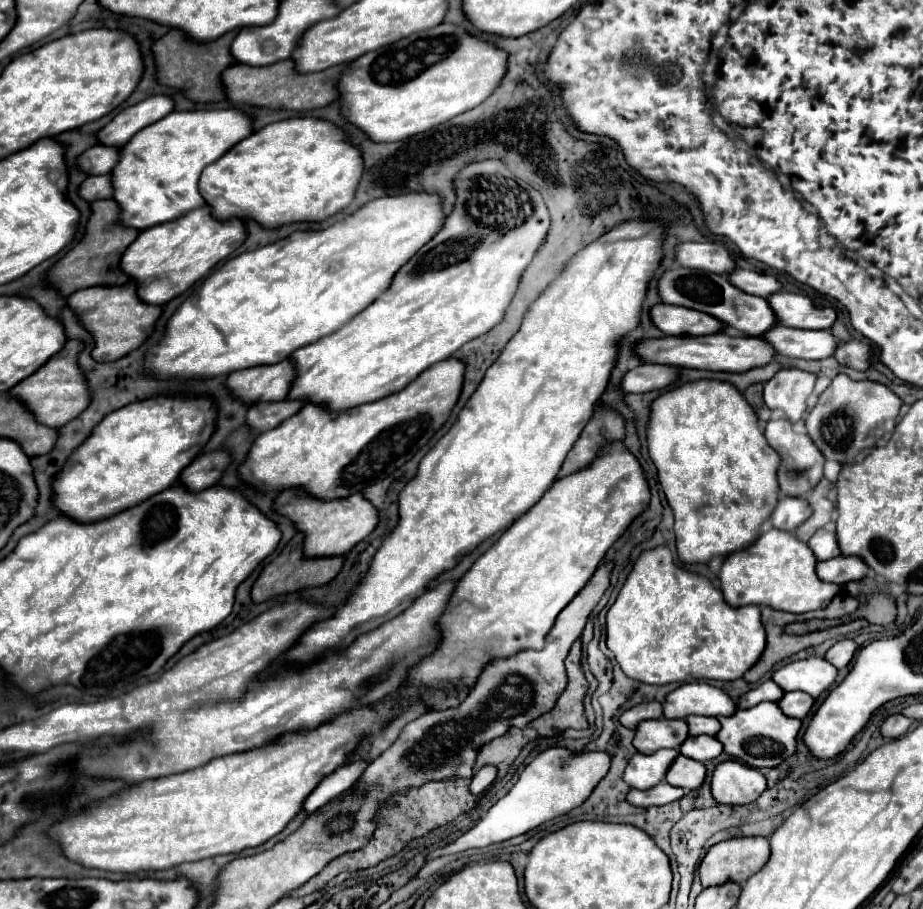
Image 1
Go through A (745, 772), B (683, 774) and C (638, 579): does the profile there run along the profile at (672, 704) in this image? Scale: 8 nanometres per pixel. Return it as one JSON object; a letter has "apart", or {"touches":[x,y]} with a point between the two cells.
{"A":"apart","B":"apart","C":{"touches":[694,681]}}

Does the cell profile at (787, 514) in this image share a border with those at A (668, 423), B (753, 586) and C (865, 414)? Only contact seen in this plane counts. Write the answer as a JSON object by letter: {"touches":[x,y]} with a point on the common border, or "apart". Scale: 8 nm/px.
{"A":{"touches":[773,510]},"B":{"touches":[781,529]},"C":"apart"}

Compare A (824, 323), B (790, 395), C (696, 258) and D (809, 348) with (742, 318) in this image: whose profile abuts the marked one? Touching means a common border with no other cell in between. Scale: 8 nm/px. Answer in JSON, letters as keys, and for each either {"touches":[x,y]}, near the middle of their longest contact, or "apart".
{"A":{"touches":[772,310]},"B":"apart","C":{"touches":[701,269]},"D":{"touches":[768,330]}}

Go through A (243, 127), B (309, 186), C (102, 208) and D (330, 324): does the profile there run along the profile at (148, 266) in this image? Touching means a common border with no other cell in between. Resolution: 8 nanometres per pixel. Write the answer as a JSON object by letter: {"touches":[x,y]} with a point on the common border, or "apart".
{"A":{"touches":[173,219]},"B":{"touches":[221,220]},"C":{"touches":[123,254]},"D":{"touches":[212,270]}}

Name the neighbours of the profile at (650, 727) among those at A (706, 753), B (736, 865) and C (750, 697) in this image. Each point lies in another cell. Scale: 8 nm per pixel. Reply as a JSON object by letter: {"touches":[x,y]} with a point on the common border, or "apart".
{"A":{"touches":[683,741]},"B":"apart","C":"apart"}

